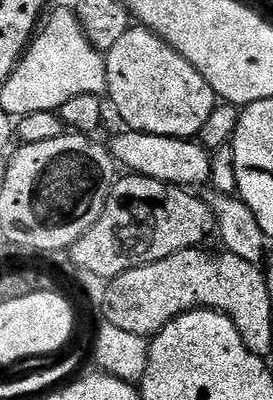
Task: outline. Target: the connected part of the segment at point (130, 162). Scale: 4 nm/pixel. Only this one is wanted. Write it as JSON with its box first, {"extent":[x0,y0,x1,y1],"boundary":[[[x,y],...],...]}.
{"extent":[107,130,213,190],"boundary":[[[121,130],[113,141],[108,141],[107,147],[114,161],[120,167],[122,164],[130,173],[155,178],[159,182],[176,184],[179,188],[190,190],[196,189],[196,184],[209,184],[213,158],[210,149],[202,146],[196,139],[180,140],[146,132]]]}

